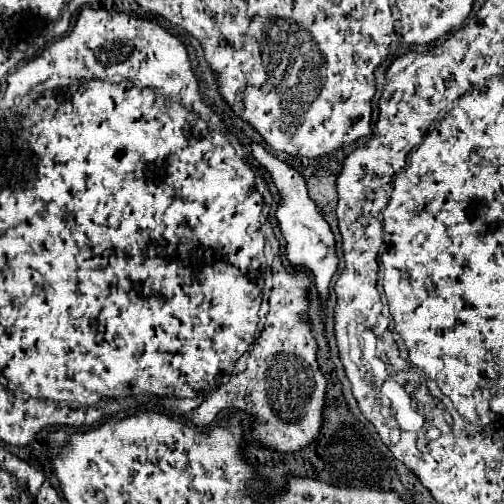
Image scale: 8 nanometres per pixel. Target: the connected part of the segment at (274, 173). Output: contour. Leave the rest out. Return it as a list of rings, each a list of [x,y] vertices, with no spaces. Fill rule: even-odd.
[[[253,142],[251,148],[253,148],[253,158],[271,172],[271,178],[273,178],[275,186],[279,188],[279,194],[281,194],[281,204],[277,208],[277,220],[279,220],[279,228],[283,232],[283,238],[287,240],[287,258],[289,258],[289,262],[293,266],[297,266],[297,268],[301,266],[301,268],[305,268],[305,270],[309,270],[313,274],[315,286],[317,286],[317,292],[319,292],[319,298],[321,298],[321,304],[325,304],[331,276],[337,270],[333,232],[331,232],[329,224],[325,222],[325,218],[321,216],[321,212],[315,206],[315,202],[309,198],[307,184],[305,184],[305,178],[301,176],[301,172],[297,172],[293,166],[289,166],[283,160],[279,160],[277,156],[269,154],[257,142]]]

